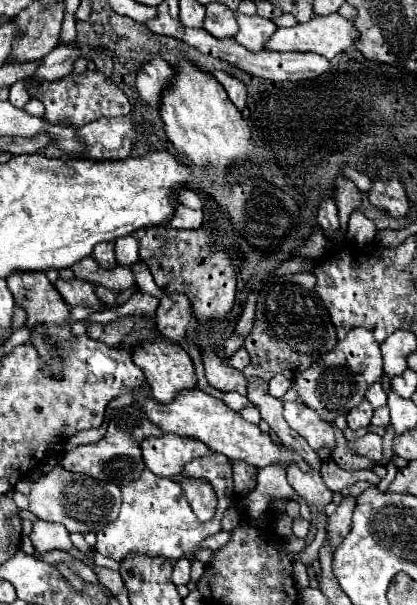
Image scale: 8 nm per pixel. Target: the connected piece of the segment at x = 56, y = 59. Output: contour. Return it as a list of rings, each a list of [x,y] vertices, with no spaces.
[[[74,42],[74,48],[68,46],[56,46],[48,56],[42,58],[42,66],[36,70],[36,74],[32,78],[38,80],[38,76],[42,76],[42,80],[60,80],[64,76],[68,76],[74,70],[76,60],[80,58],[80,48]]]

